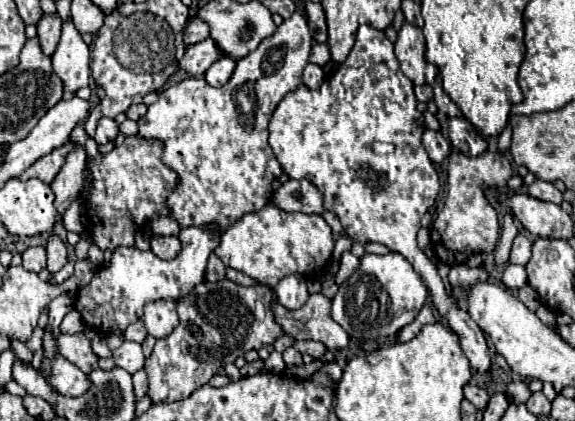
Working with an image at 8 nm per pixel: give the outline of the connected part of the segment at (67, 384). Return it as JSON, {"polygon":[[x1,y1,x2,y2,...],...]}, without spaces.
{"polygon":[[56,353,54,357,42,359,40,375,48,381,48,385,52,389,56,389,58,393,62,393,66,397,78,397,90,387,88,375,82,373,68,359,64,359,60,353]]}

